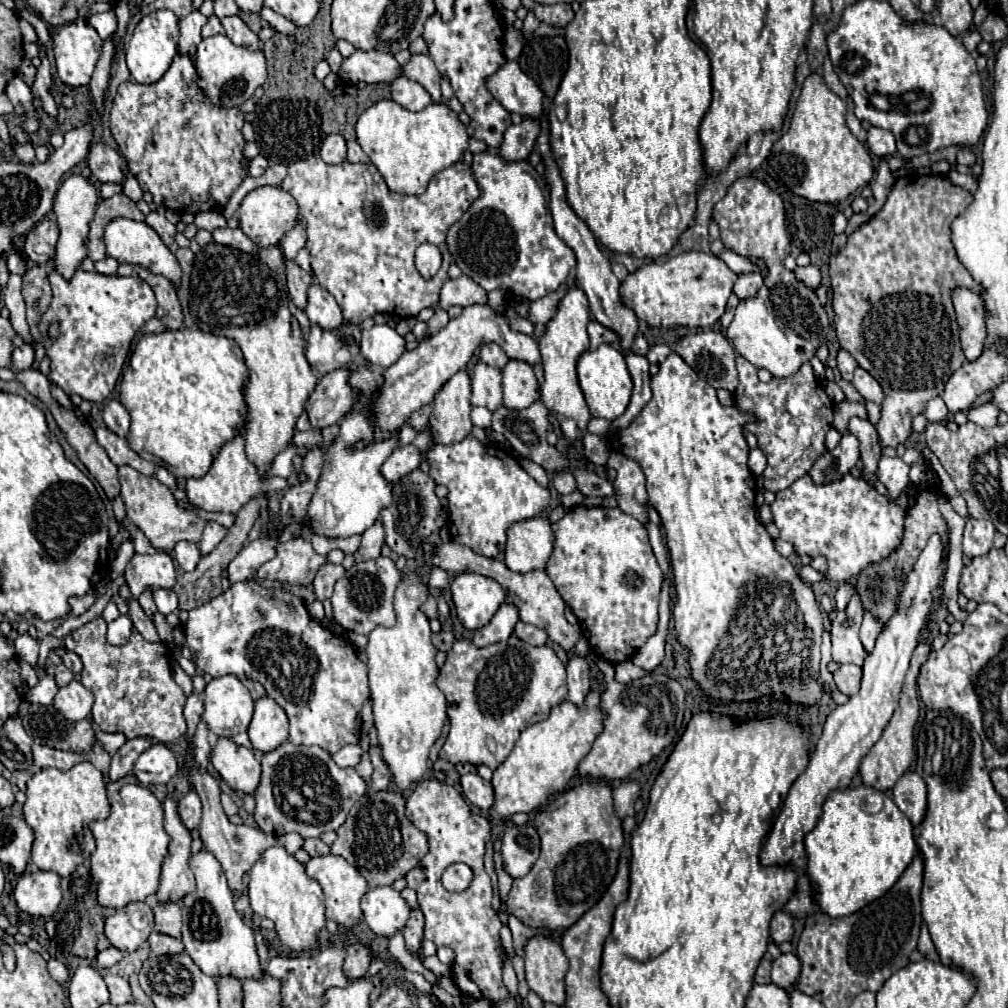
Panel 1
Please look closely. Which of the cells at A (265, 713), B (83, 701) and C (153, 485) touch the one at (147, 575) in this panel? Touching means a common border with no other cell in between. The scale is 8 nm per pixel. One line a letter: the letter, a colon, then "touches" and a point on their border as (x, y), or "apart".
A: apart
B: apart
C: touches (164, 550)

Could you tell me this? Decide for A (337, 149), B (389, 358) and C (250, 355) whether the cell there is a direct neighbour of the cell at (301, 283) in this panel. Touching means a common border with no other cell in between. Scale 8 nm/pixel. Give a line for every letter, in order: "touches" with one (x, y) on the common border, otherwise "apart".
A: apart
B: apart
C: touches (288, 291)

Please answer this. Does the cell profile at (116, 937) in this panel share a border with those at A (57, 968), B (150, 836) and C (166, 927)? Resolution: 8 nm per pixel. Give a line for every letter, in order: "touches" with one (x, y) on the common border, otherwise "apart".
A: apart
B: touches (130, 903)
C: touches (154, 917)

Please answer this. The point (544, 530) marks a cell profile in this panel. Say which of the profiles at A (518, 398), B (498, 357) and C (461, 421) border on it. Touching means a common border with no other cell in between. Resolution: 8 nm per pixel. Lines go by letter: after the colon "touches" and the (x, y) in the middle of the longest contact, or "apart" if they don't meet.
A: apart
B: apart
C: apart

